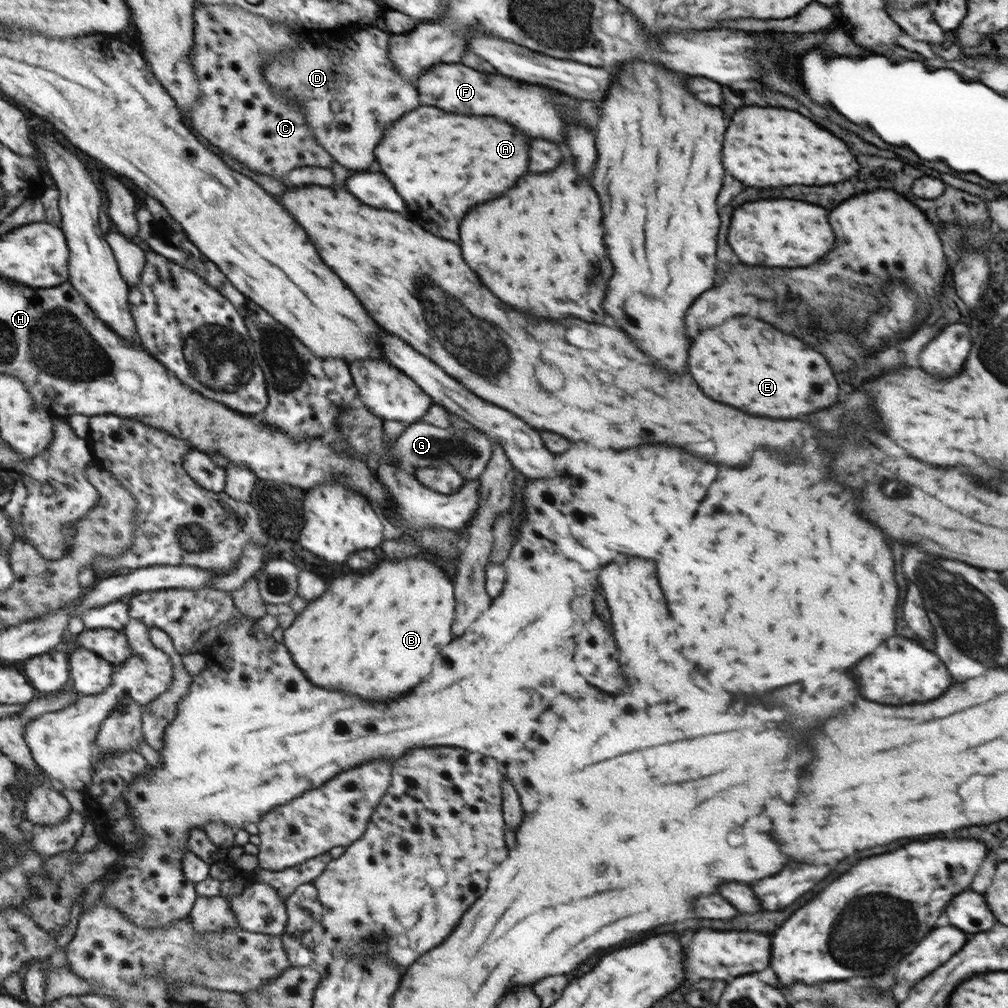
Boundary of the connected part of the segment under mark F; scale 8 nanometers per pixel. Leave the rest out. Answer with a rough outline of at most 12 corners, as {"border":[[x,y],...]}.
{"border":[[464,64],[422,76],[422,104],[494,116],[564,142],[556,110],[596,128],[602,112],[538,84]]}

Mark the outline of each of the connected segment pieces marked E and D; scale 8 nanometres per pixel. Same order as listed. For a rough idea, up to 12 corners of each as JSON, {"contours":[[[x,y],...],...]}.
{"contours":[[[748,316],[696,336],[690,374],[746,414],[830,406],[824,356]],[[369,26],[310,38],[265,75],[352,170],[420,104]]]}

